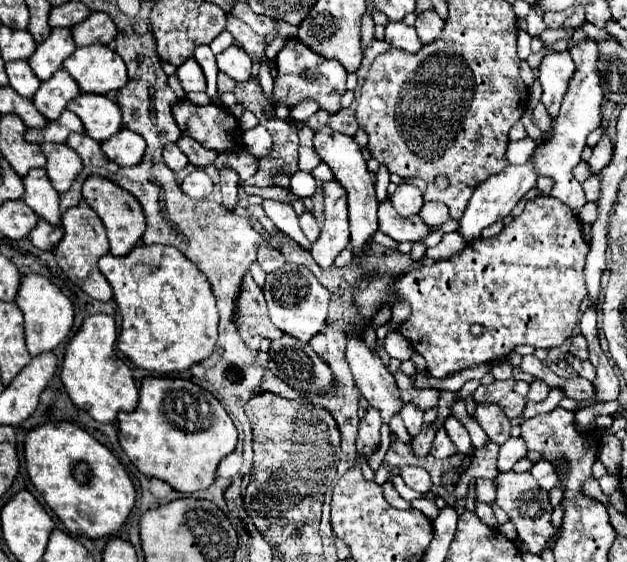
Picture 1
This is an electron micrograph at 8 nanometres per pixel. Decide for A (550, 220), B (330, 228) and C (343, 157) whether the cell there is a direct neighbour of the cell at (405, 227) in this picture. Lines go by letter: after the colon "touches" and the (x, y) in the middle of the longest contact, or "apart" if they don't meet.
A: apart
B: apart
C: touches (377, 216)

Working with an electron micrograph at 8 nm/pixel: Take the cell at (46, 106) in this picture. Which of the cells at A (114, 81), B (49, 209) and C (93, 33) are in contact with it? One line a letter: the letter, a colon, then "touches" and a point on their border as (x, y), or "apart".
A: touches (73, 78)
B: apart
C: apart

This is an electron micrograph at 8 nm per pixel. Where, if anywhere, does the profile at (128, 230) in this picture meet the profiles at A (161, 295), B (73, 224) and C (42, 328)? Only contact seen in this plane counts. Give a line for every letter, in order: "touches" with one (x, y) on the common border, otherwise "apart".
A: touches (125, 253)
B: touches (101, 222)
C: apart

